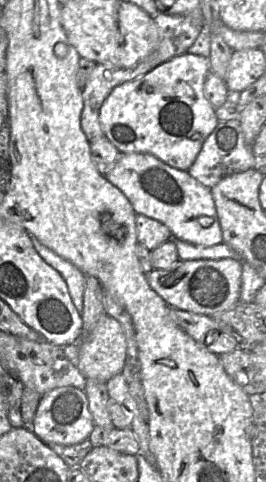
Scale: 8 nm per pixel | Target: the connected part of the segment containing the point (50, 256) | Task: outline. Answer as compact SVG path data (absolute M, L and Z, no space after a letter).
M30 235L30 237L35 250L42 259L62 276L66 282L74 306L81 313L83 310L85 274L73 263L57 255L55 252L41 244L33 235Z

